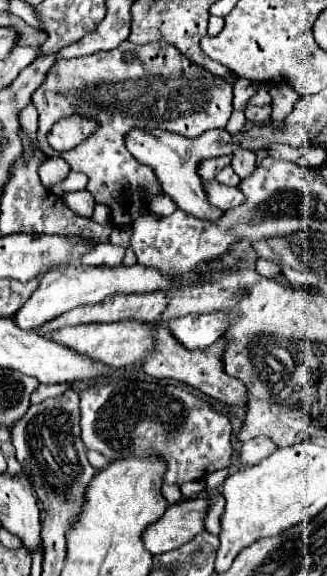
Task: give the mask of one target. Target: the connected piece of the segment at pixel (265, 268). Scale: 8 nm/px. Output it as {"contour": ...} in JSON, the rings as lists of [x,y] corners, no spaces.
{"contour":[[[256,259],[256,271],[260,273],[260,275],[264,275],[264,277],[276,277],[276,275],[280,275],[280,267],[276,267],[272,261],[268,261],[268,259]]]}

